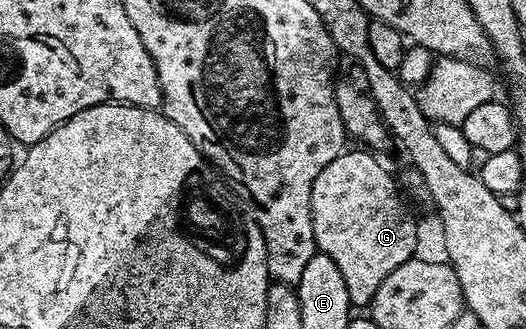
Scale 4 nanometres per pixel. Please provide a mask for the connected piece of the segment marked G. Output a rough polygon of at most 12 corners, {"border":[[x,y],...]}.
{"border":[[370,150],[317,173],[315,246],[350,306],[416,254],[419,227]]}

